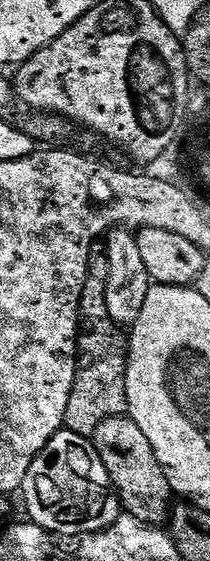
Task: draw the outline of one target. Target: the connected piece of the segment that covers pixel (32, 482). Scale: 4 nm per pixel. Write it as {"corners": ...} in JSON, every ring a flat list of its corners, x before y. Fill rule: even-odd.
{"corners":[[67,430,56,432,48,445,36,455,22,485,23,492,24,504,28,507,27,519,57,537,84,538,102,532,112,526,122,511,93,441]]}

